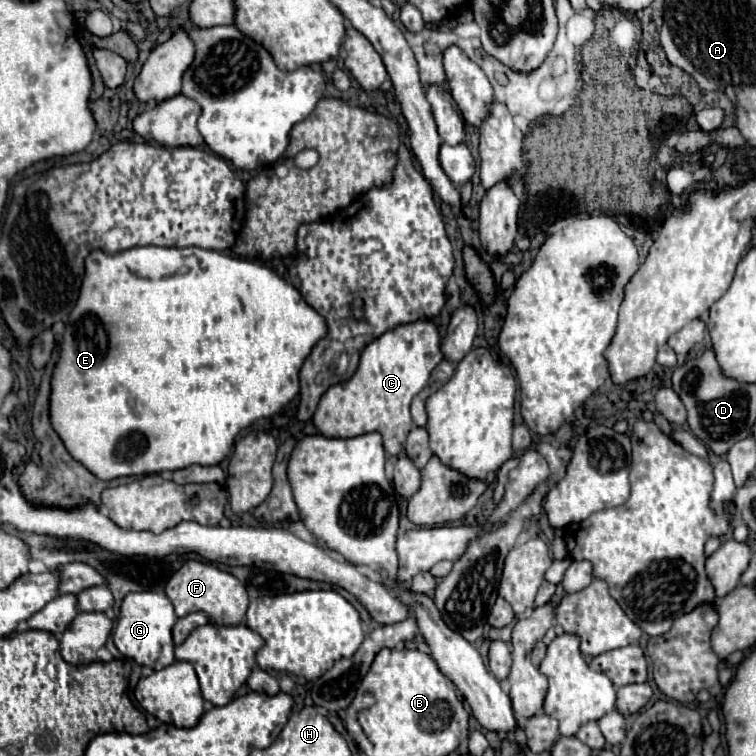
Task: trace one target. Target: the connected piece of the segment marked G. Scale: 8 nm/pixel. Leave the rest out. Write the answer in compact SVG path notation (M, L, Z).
M153 591L127 593L121 605L121 617L113 631L113 643L125 657L135 659L139 665L147 665L155 671L163 669L175 661L173 639L171 639L171 629L175 621L177 615L167 595L153 593Z

